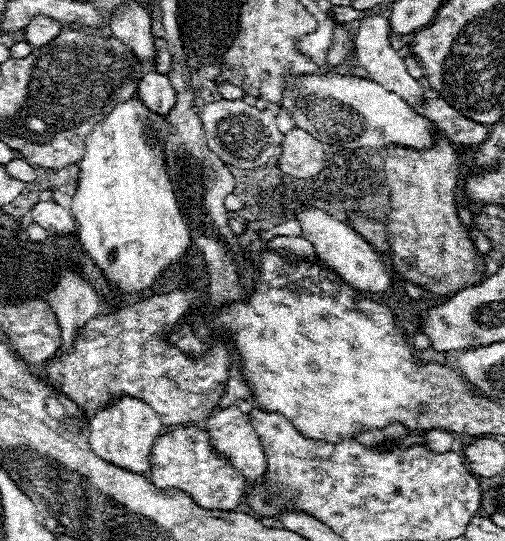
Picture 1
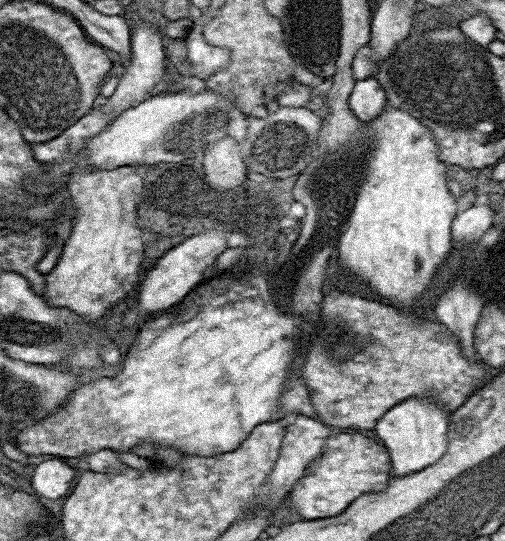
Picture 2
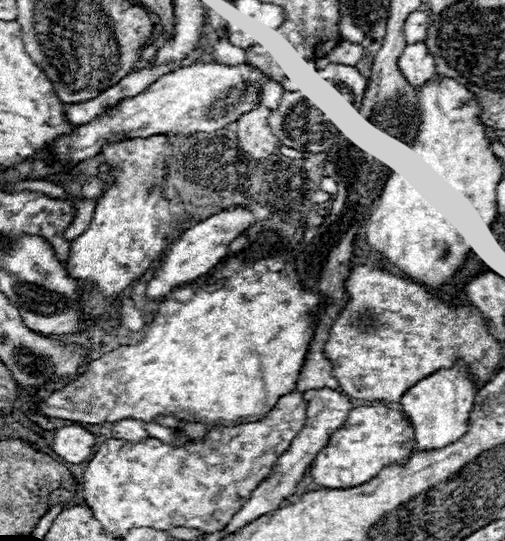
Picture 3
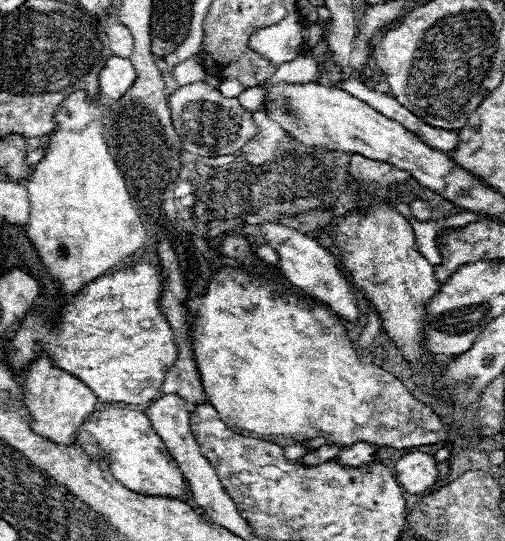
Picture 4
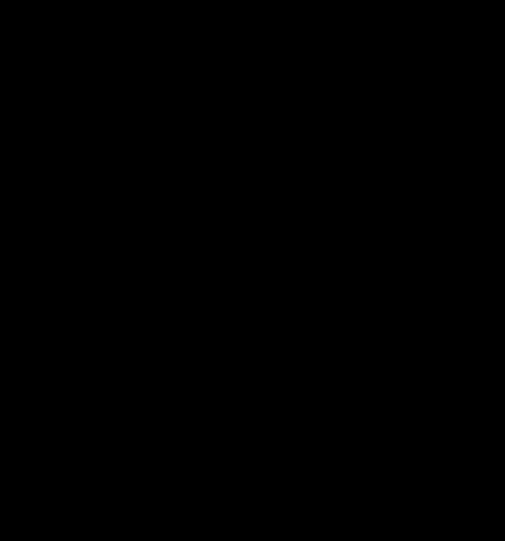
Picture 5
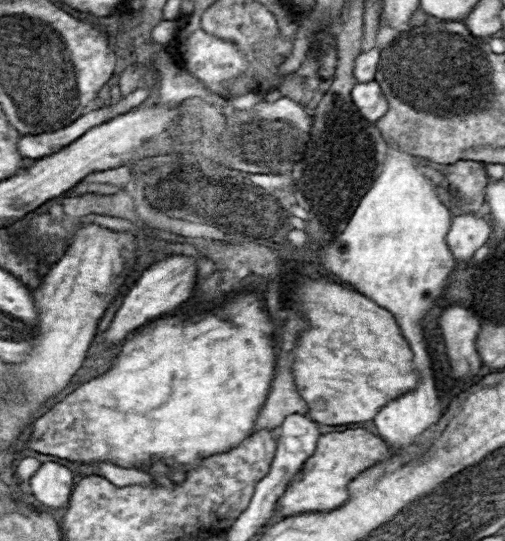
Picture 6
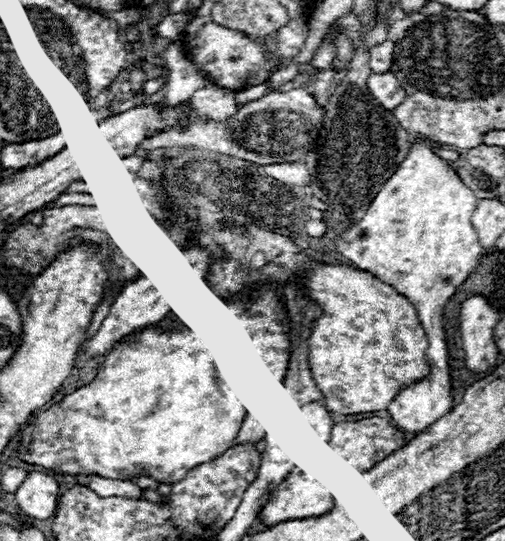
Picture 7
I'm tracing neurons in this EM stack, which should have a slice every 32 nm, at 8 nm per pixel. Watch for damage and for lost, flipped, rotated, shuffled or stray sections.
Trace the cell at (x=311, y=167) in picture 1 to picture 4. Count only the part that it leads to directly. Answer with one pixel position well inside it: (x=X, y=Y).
(x=261, y=148)

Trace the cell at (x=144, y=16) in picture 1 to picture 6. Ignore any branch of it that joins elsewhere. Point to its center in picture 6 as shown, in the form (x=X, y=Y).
(x=400, y=0)

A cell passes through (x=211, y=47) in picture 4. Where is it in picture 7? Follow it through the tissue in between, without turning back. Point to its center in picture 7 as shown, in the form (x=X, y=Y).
(x=258, y=16)

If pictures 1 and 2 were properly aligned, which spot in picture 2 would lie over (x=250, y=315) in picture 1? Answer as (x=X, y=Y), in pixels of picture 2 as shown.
(x=283, y=325)

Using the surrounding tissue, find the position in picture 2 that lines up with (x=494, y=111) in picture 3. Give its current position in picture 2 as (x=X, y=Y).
(x=446, y=145)

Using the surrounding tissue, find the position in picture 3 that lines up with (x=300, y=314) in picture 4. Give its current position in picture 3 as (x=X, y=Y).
(x=202, y=298)

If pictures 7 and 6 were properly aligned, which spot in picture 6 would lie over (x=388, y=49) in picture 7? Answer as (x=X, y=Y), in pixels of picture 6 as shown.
(x=373, y=59)

